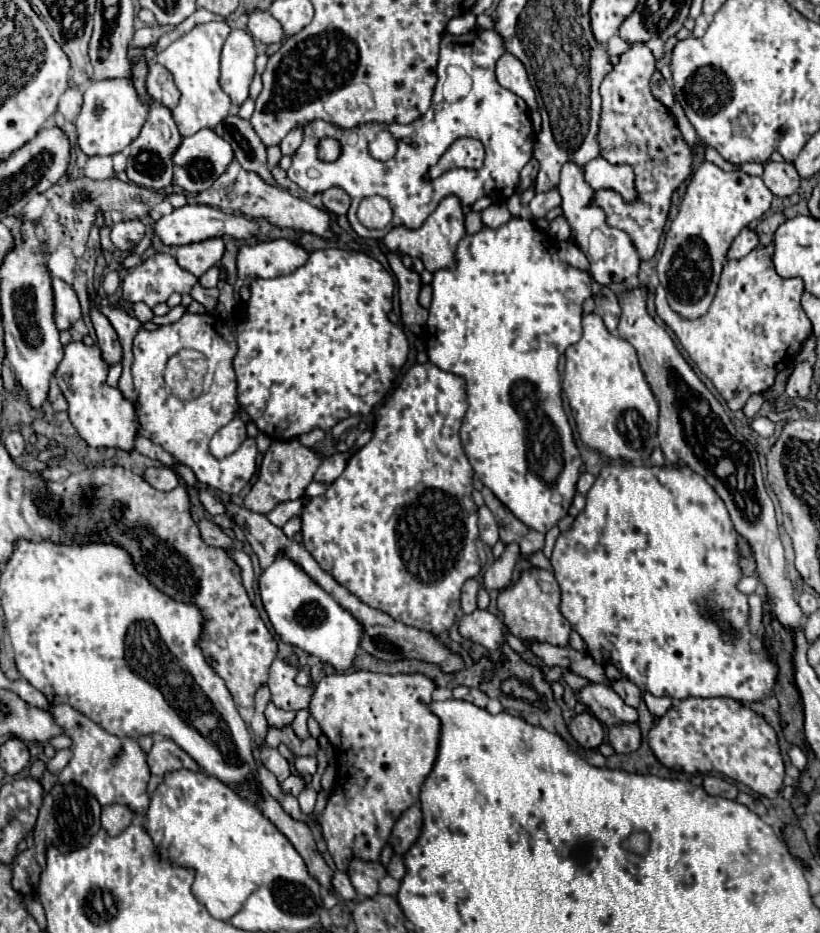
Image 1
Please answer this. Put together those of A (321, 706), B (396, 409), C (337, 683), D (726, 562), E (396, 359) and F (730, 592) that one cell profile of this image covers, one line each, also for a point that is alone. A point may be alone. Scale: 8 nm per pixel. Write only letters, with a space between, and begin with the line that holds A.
A C
B
D F
E

